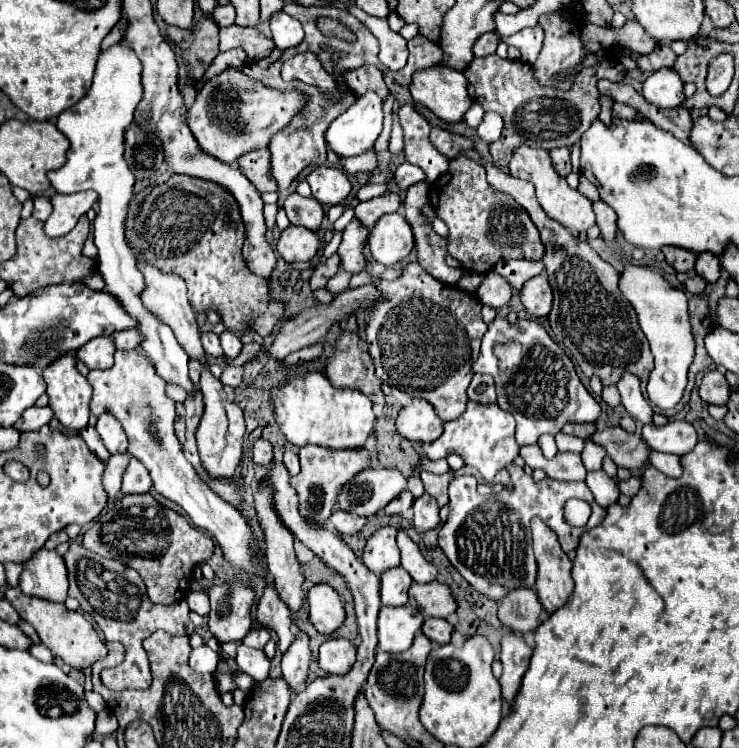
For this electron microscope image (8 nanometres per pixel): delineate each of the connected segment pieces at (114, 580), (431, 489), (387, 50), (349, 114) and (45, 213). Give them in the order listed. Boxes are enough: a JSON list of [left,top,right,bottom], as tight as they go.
[[63,543,195,691],[421,471,457,507],[349,7,407,71],[325,91,383,157],[33,196,52,221]]

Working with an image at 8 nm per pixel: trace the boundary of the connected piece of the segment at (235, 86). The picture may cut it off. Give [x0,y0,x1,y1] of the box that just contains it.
[187,67,303,163]

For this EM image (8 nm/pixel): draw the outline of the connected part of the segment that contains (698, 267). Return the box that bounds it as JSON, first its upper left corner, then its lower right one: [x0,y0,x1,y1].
[695,251,721,283]

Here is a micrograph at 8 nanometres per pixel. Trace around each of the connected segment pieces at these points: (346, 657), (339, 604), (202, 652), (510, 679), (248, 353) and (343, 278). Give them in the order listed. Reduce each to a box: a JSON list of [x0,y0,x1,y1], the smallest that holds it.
[[319,639,355,675],[307,583,345,633],[189,645,219,673],[499,633,531,707],[227,343,261,365],[325,267,351,295]]

